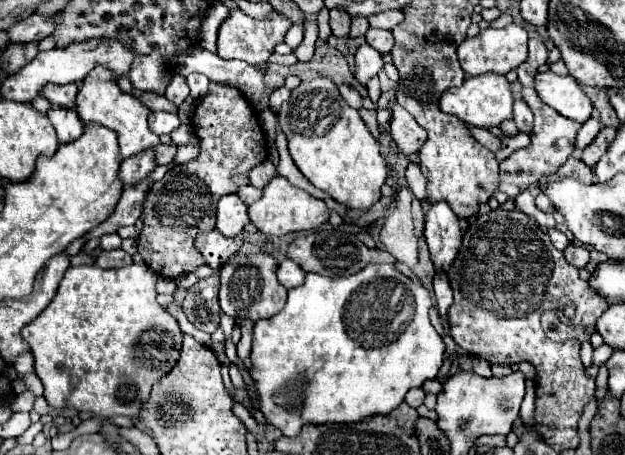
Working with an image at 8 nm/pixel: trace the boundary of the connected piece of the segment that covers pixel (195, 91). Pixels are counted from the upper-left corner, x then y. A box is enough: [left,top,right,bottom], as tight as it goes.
[186,73,209,101]

